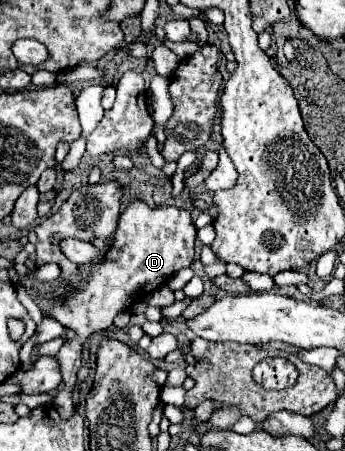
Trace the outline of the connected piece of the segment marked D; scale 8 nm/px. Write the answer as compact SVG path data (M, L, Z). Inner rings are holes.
M131 200L121 212L119 230L113 238L113 248L107 250L103 262L95 264L87 282L75 284L77 290L59 296L49 310L49 314L63 326L75 330L73 342L65 342L57 352L63 382L75 386L77 370L81 368L81 348L91 332L107 330L113 326L113 318L119 312L131 308L135 300L147 298L159 286L163 286L177 270L189 268L195 260L195 224L187 210L169 208L149 208L143 200Z

